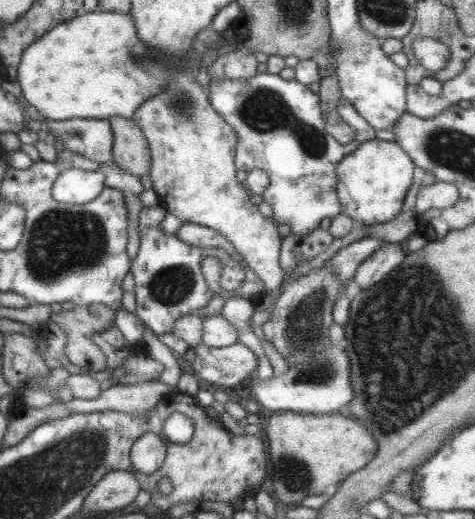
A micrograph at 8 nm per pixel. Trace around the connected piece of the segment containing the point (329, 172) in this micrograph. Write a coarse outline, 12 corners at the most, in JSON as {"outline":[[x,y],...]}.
{"outline":[[277,74],[211,80],[236,135],[234,166],[262,169],[272,217],[307,235],[341,214],[336,167],[353,143],[318,95]]}

